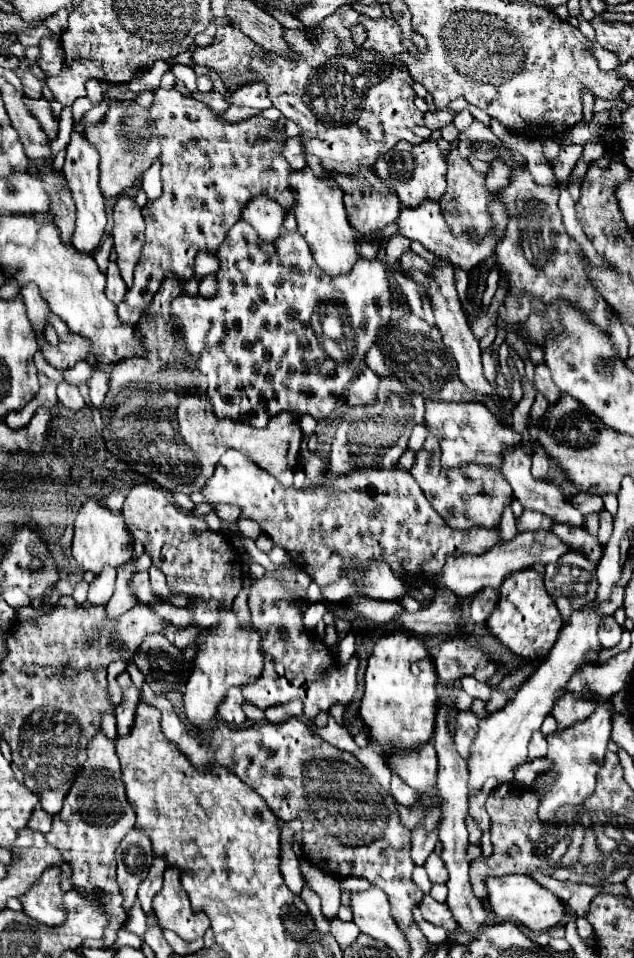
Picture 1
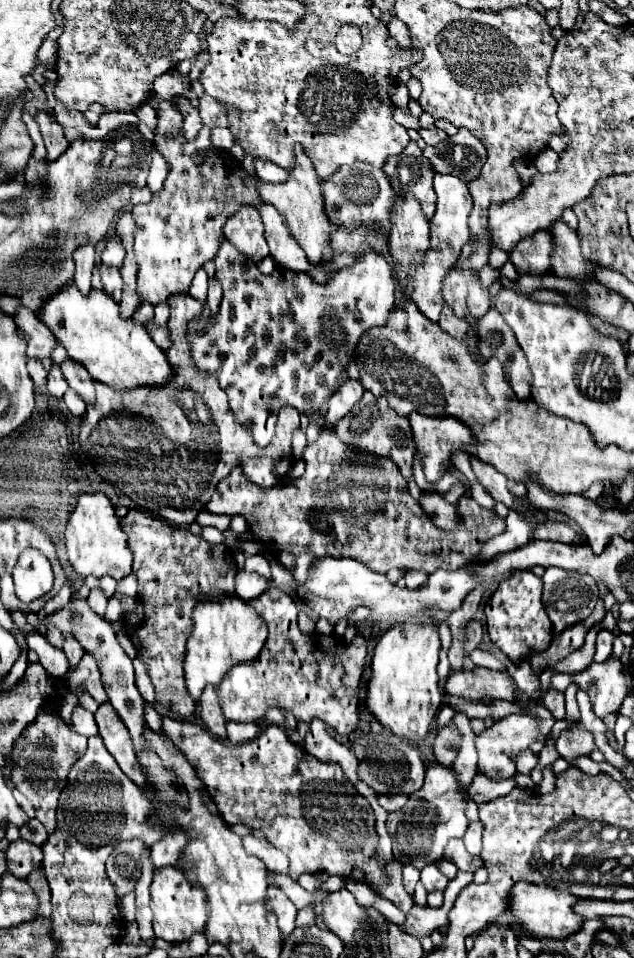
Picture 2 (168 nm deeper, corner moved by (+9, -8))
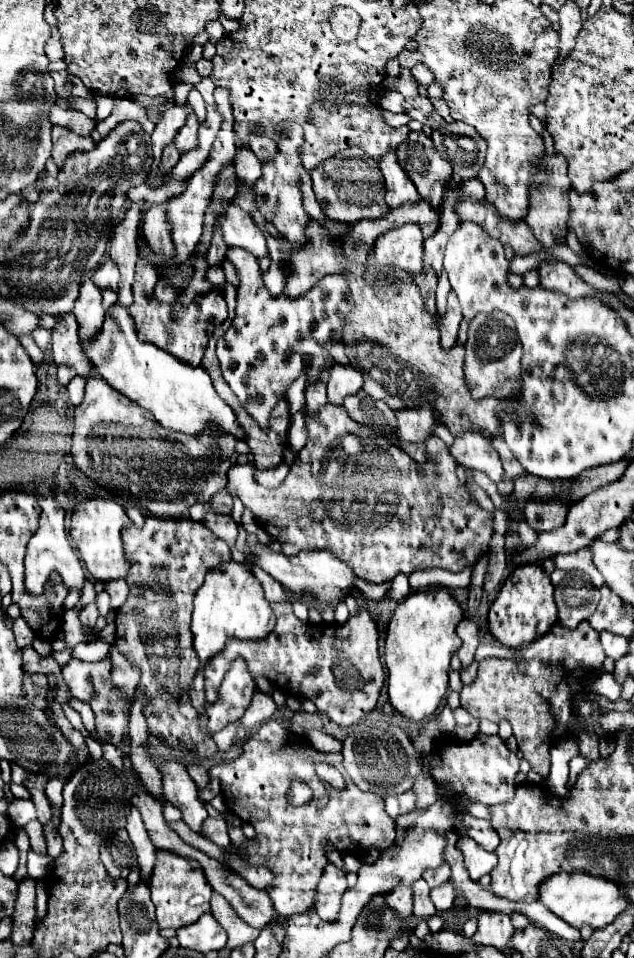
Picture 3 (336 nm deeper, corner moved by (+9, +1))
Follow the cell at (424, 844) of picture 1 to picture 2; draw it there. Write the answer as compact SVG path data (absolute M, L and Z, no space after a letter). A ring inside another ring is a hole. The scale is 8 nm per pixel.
M403 866L403 886L409 896L413 896L417 882L419 882L419 870L413 866Z

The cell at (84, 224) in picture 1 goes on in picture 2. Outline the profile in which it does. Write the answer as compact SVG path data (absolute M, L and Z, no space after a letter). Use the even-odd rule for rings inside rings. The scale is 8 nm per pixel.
M85 244L73 252L75 258L75 286L79 292L91 292L91 276L95 266L95 246Z

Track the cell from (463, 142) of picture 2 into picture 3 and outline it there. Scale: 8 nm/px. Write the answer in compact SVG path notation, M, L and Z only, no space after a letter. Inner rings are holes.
M455 121L455 123L447 125L443 133L441 133L441 129L435 129L431 139L433 139L435 147L439 149L441 157L447 159L453 165L453 181L463 181L463 179L477 177L479 169L483 167L487 143L481 139L481 135L471 125L465 125L463 121Z

